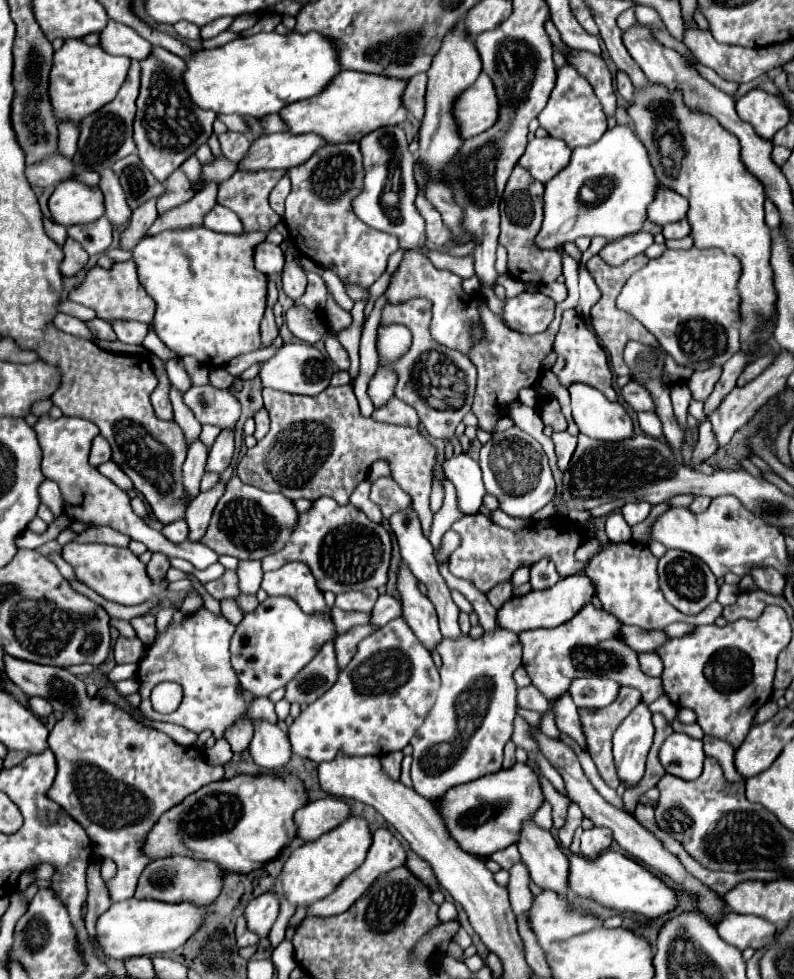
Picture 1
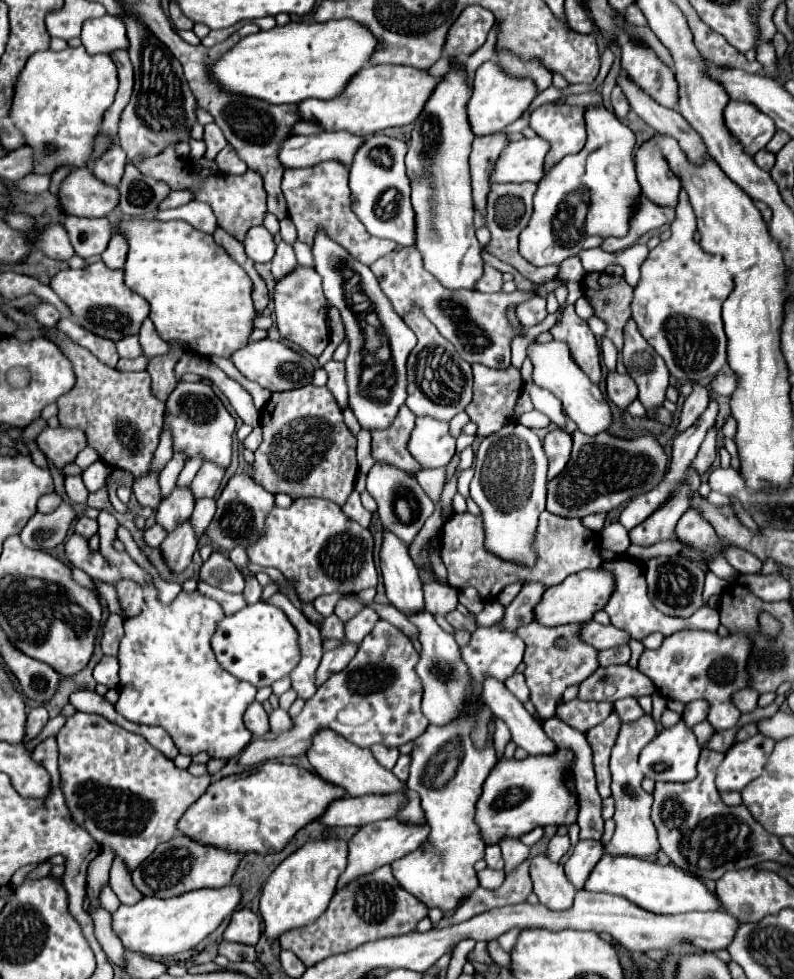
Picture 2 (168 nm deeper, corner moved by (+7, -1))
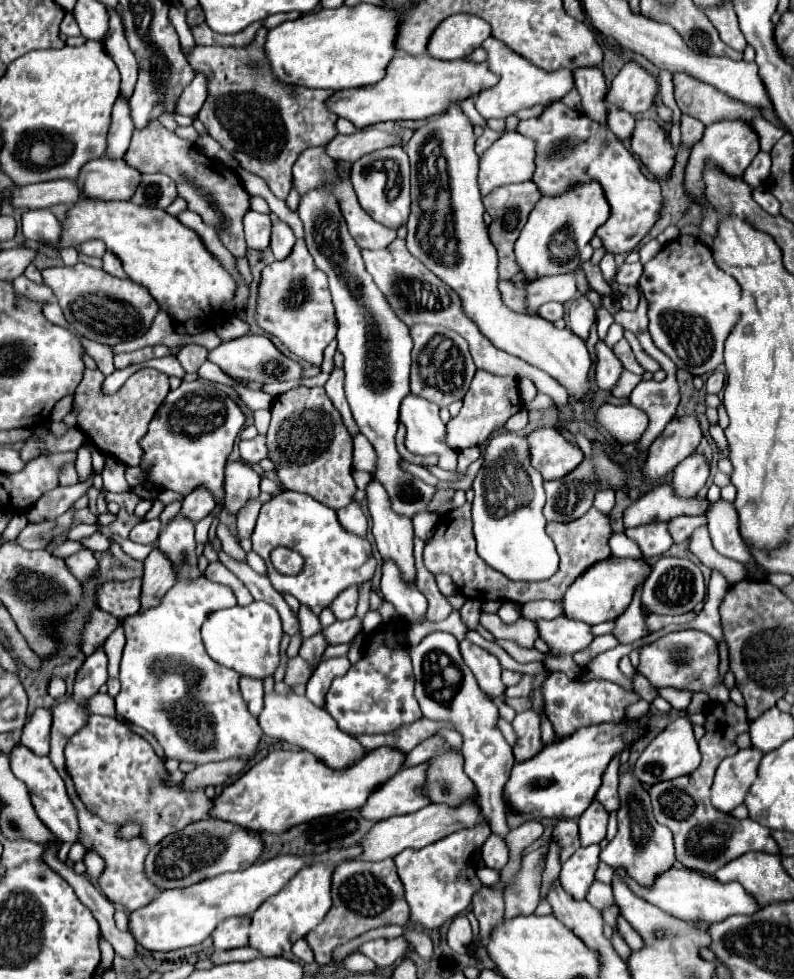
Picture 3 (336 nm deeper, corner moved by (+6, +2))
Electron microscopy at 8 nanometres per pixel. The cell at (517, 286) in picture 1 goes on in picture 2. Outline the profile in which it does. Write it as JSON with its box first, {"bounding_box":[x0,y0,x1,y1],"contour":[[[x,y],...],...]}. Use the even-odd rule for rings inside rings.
{"bounding_box":[521,359,565,427],"contour":[[[525,359],[523,367],[521,367],[521,375],[523,375],[523,381],[525,381],[525,393],[531,395],[531,401],[533,401],[537,411],[545,413],[557,427],[563,427],[565,425],[565,415],[561,411],[561,401],[553,393],[537,387],[531,379],[531,373],[533,373],[533,367],[531,367],[529,359]]]}

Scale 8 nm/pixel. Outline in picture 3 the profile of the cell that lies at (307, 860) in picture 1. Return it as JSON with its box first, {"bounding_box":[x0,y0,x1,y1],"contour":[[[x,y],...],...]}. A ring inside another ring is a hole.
{"bounding_box":[250,864,334,956],"contour":[[[310,864],[292,876],[288,884],[266,902],[258,906],[252,914],[250,924],[250,946],[256,948],[262,956],[284,956],[290,954],[290,948],[296,940],[304,938],[310,930],[314,930],[330,910],[330,886],[334,864]]]}

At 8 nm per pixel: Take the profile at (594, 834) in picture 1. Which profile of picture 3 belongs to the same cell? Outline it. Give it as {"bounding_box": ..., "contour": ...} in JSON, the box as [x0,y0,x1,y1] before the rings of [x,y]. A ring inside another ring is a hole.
{"bounding_box":[560,844,600,900],"contour":[[[590,844],[590,846],[580,846],[568,862],[562,864],[562,872],[560,872],[560,882],[564,886],[564,890],[574,896],[576,900],[582,900],[590,888],[590,884],[594,882],[594,872],[598,868],[598,854],[600,854],[600,846],[598,844]]]}

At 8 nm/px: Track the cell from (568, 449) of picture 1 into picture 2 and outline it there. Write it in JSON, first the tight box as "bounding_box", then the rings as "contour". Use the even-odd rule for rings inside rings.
{"bounding_box":[543,427,571,479],"contour":[[[555,427],[555,429],[551,429],[545,435],[543,449],[545,449],[545,455],[549,459],[547,479],[553,479],[553,477],[557,477],[565,469],[565,465],[569,461],[569,455],[571,455],[571,435],[565,433],[563,429]]]}

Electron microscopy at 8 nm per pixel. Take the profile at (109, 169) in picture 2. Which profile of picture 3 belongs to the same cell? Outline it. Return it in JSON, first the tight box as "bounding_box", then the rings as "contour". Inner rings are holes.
{"bounding_box":[106,100,134,160],"contour":[[[118,100],[112,110],[112,124],[108,130],[108,148],[106,148],[106,158],[110,160],[124,160],[124,154],[128,150],[134,132],[126,104],[128,100]]]}

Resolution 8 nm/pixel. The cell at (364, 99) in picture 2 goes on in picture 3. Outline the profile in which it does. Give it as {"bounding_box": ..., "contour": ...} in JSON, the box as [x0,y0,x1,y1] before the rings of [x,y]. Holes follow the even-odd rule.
{"bounding_box":[326,54,498,130],"contour":[[[430,54],[422,56],[394,56],[380,82],[362,88],[334,92],[326,100],[326,108],[340,118],[350,120],[358,130],[386,122],[386,120],[420,120],[442,114],[448,104],[476,96],[482,88],[494,86],[498,76],[490,74],[486,64],[472,64],[466,60],[438,60]]]}

